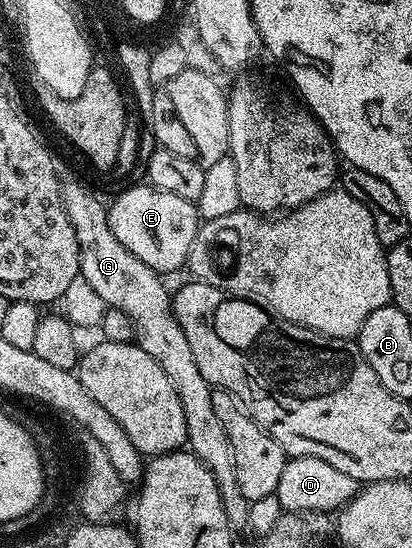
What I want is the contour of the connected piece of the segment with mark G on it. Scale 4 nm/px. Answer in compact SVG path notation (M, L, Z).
M65 183L64 209L74 226L74 234L78 234L78 250L80 251L80 275L84 276L102 302L109 308L122 310L134 329L135 343L140 345L158 366L170 378L174 390L178 394L178 402L182 402L182 414L186 414L187 447L214 474L218 482L218 490L222 494L222 506L233 526L244 526L248 523L248 505L250 501L238 490L238 482L234 474L234 450L230 450L230 438L226 438L226 429L218 422L218 414L214 414L212 401L212 385L202 378L202 370L198 370L198 362L194 362L194 354L190 350L190 342L186 342L186 334L172 312L172 296L162 286L161 273L154 271L142 258L134 258L118 238L114 238L114 230L108 225L108 209L105 201L91 196L80 184Z

